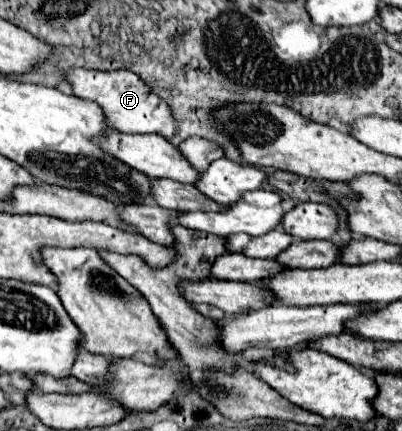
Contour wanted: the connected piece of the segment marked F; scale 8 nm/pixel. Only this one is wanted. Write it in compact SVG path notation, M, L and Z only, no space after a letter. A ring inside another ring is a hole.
M75 68L67 74L67 82L73 86L75 96L97 102L105 110L107 124L119 132L127 132L127 134L155 132L165 138L171 138L177 132L177 120L173 118L167 102L163 102L157 94L153 94L151 88L147 88L147 84L129 70L101 72L101 70Z

